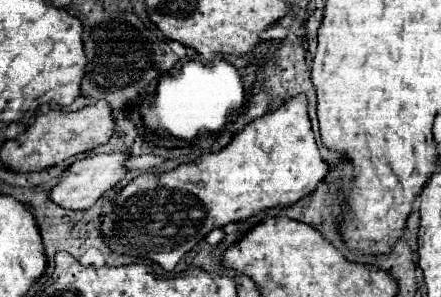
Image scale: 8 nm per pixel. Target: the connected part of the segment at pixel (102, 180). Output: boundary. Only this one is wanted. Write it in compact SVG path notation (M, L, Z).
M97 153L97 155L89 155L81 161L75 161L67 171L63 171L63 175L59 177L57 185L51 189L49 197L53 203L65 207L65 209L89 209L95 205L97 199L101 199L101 195L109 189L113 189L125 175L127 175L127 167L125 161L129 159L129 153Z

